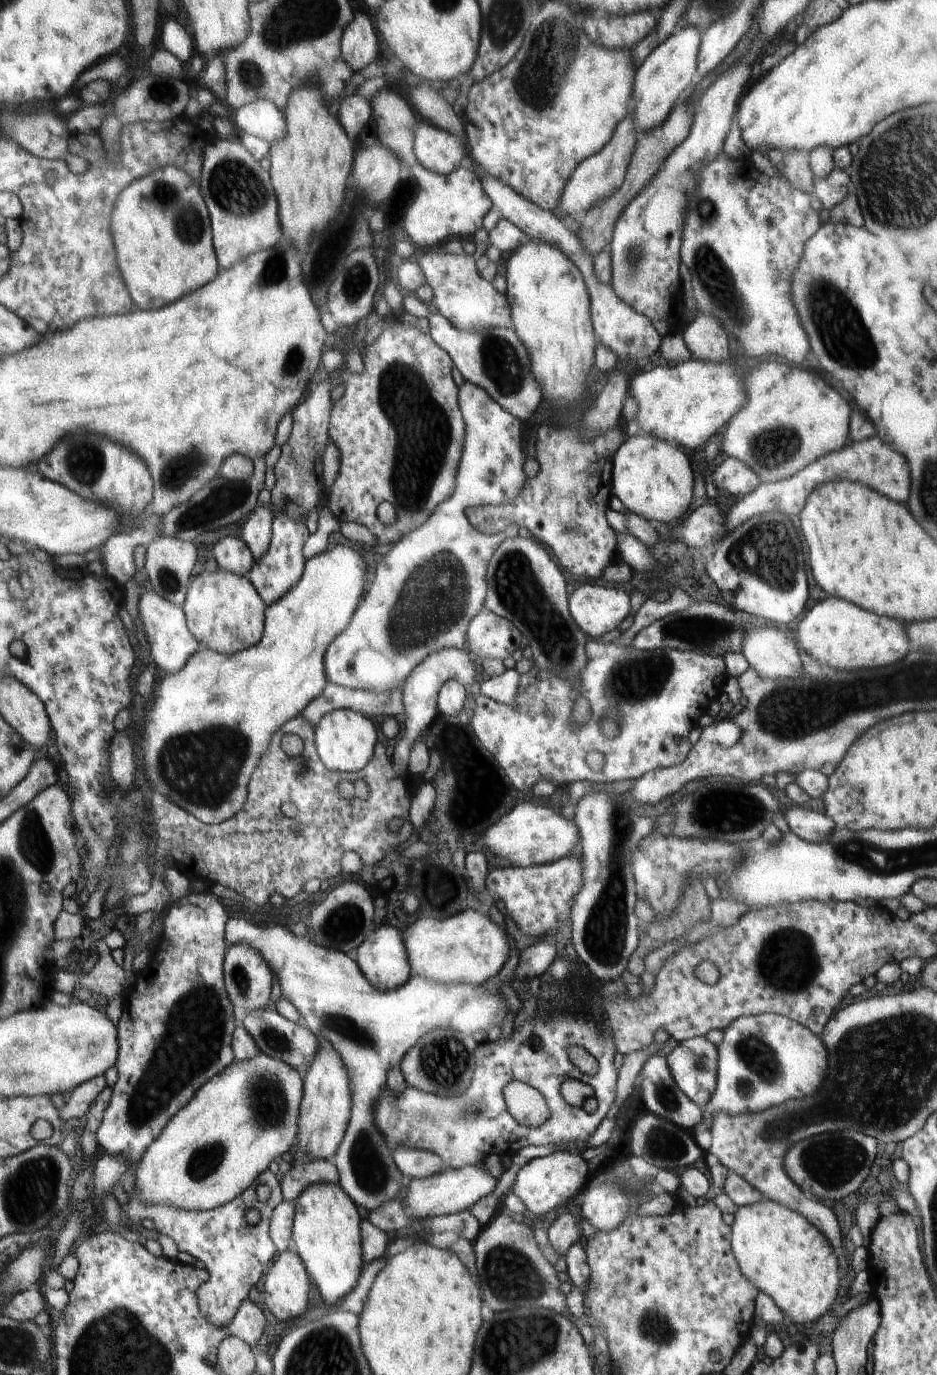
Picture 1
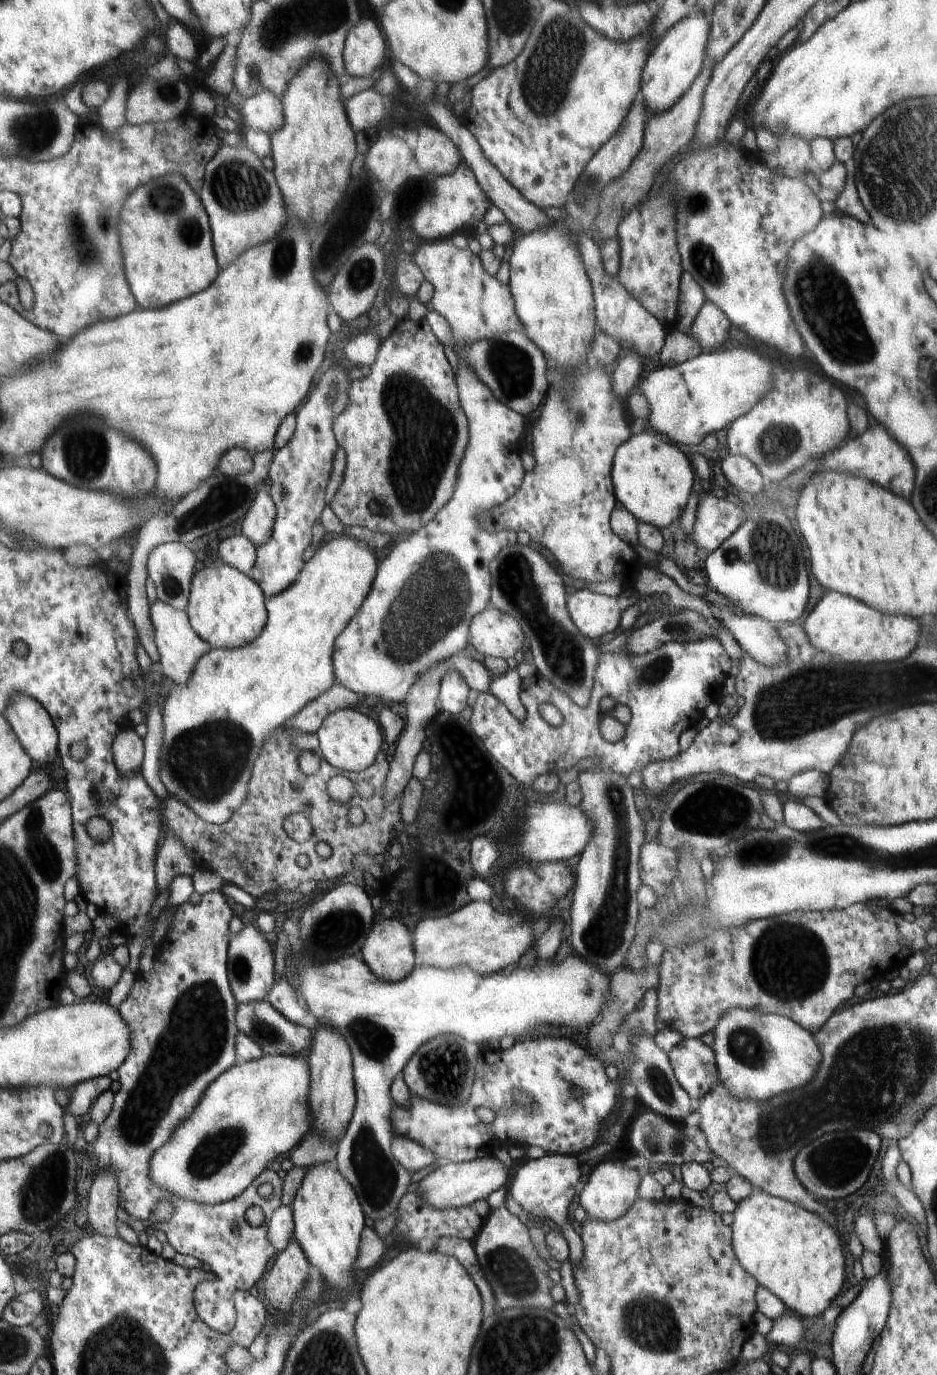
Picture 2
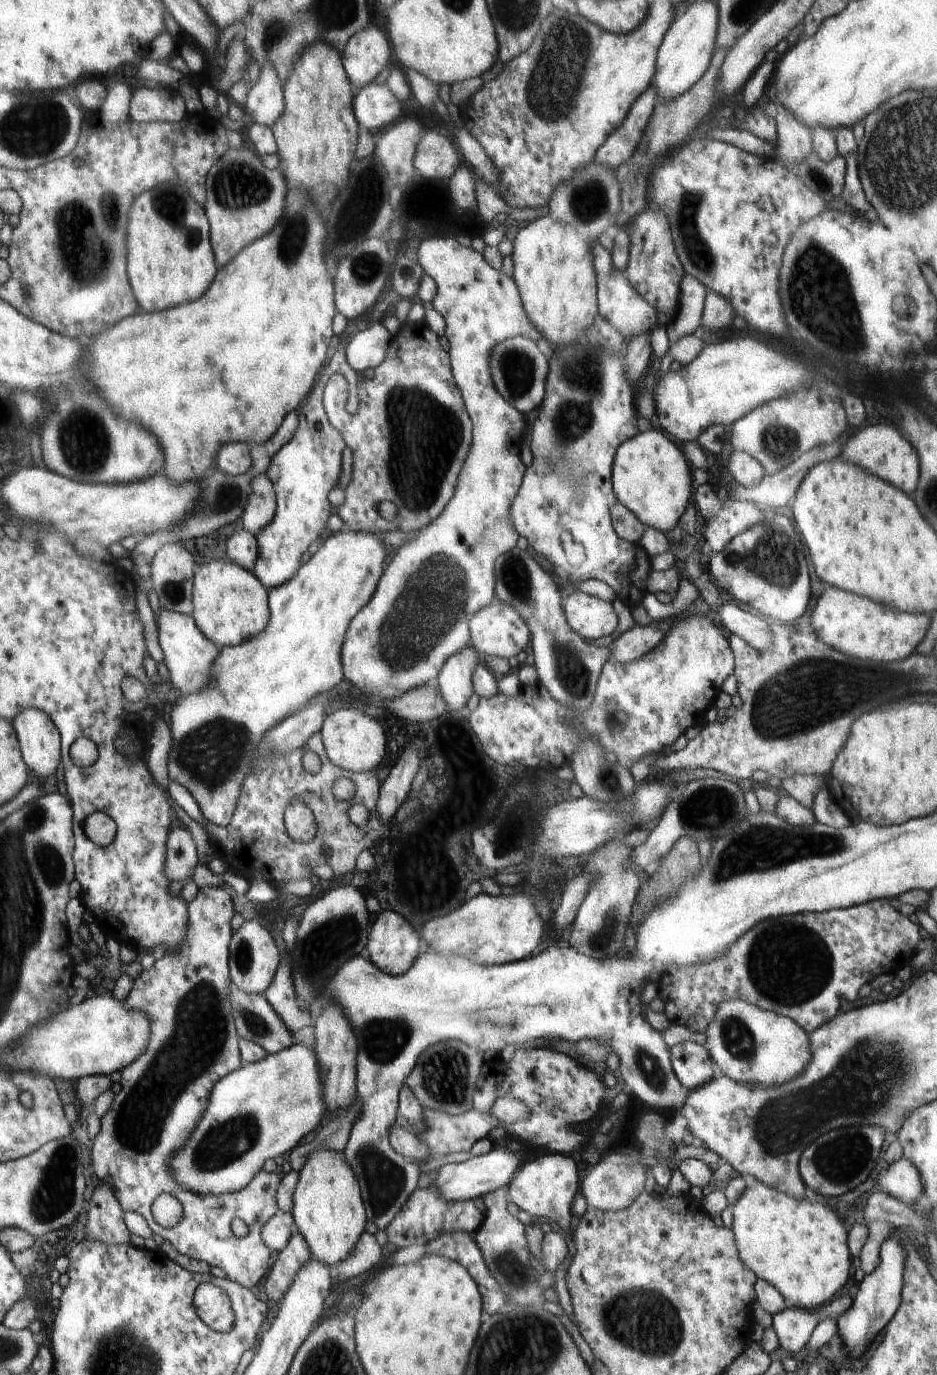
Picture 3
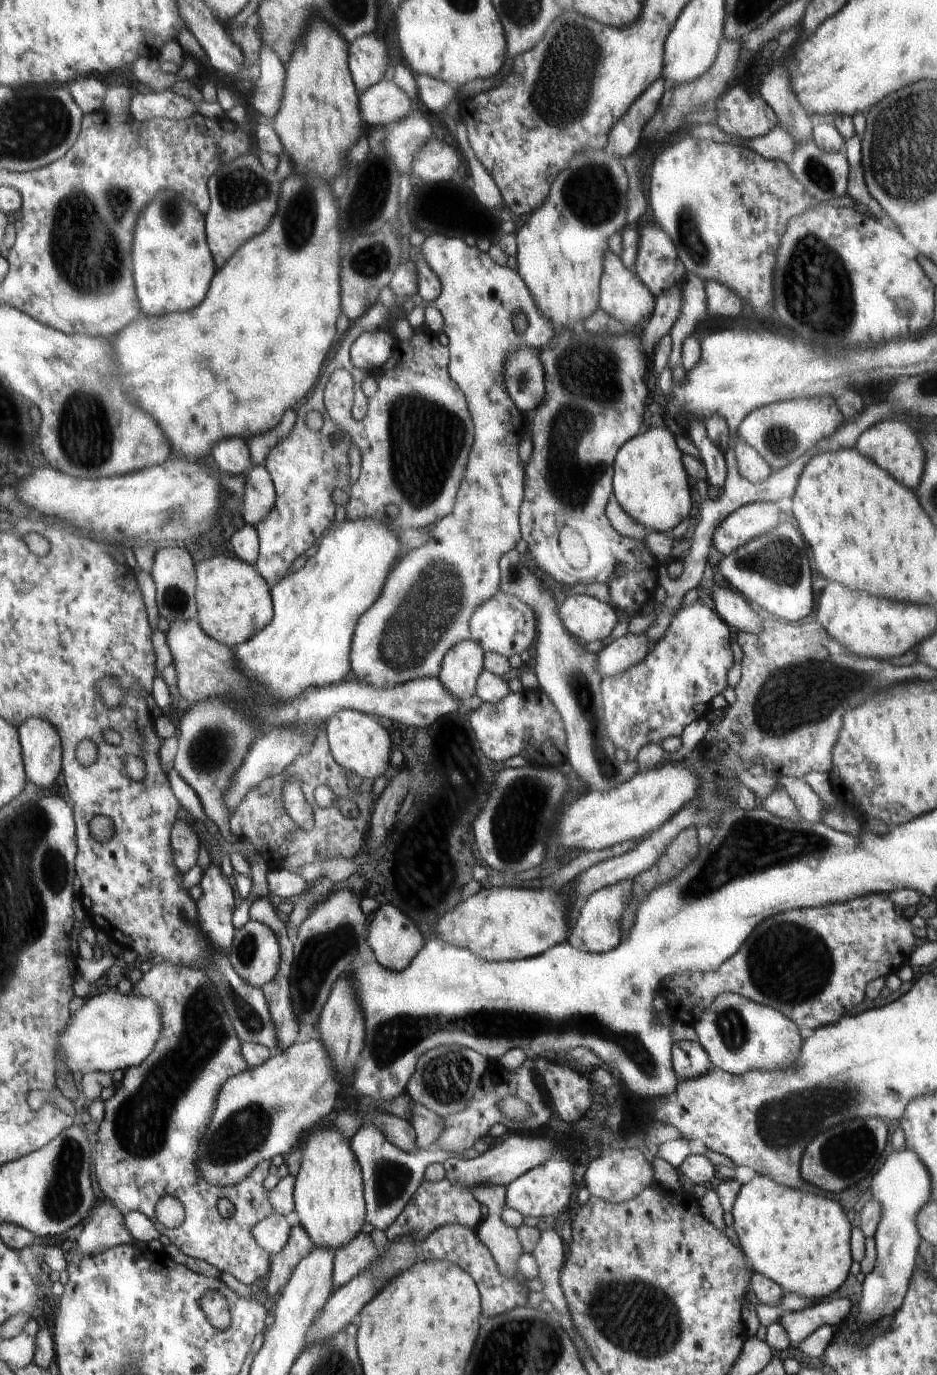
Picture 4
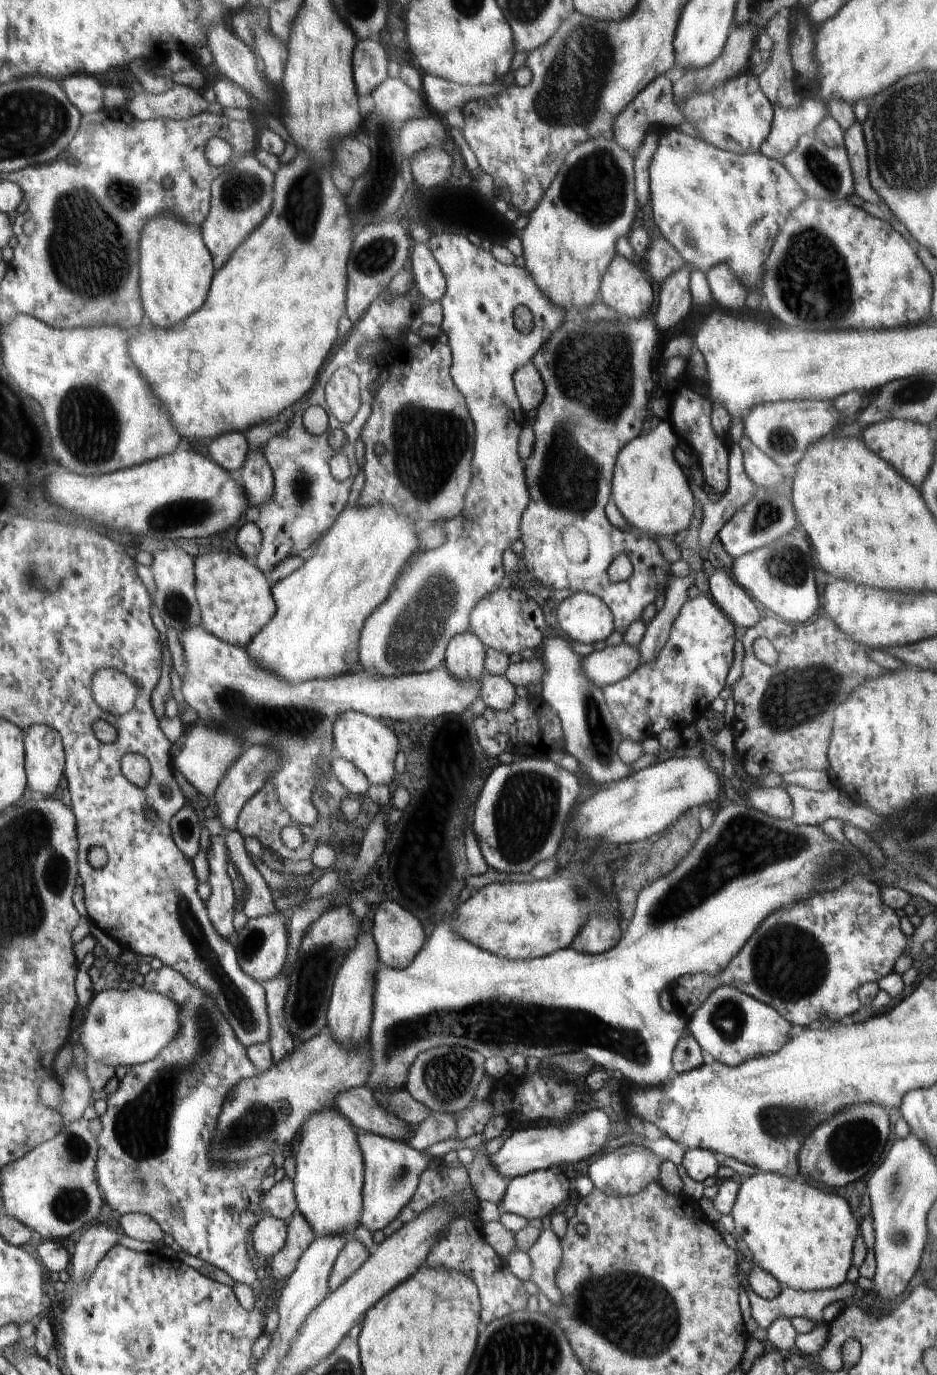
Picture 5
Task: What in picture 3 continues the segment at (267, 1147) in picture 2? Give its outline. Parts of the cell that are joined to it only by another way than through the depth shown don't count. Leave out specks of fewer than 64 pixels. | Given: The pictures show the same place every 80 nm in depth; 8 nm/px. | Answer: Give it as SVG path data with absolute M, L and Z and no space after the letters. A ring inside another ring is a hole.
M294 1043L258 1062L242 1064L212 1088L200 1123L171 1158L167 1170L184 1189L199 1195L242 1191L268 1158L288 1153L321 1124L322 1103L317 1055L303 1044Z

